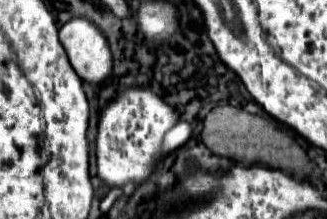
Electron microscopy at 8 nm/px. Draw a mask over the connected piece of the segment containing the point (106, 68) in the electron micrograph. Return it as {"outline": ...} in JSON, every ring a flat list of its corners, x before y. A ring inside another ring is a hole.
{"outline":[[85,17,71,19,59,29,59,39,81,81,103,85,111,77,113,63,109,45,91,21]]}

